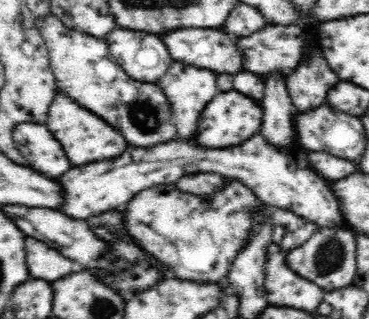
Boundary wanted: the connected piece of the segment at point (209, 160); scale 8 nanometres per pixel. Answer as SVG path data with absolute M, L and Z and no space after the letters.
M261 132L254 134L249 140L242 142L239 146L224 149L209 149L195 147L191 142L169 141L165 144L148 148L138 148L131 145L117 157L105 162L93 162L93 164L71 167L61 178L57 180L63 192L63 206L59 208L69 218L86 222L89 218L95 218L105 212L119 210L125 206L137 193L157 184L175 184L181 177L188 174L213 172L222 174L229 181L239 181L245 187L251 189L257 200L268 208L277 207L289 210L305 221L315 224L319 229L327 228L349 228L348 222L343 217L340 204L333 196L327 181L320 177L308 161L309 151L298 143L290 143L289 146L277 146L269 142Z

